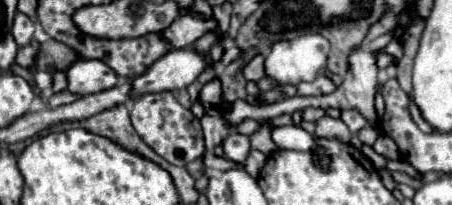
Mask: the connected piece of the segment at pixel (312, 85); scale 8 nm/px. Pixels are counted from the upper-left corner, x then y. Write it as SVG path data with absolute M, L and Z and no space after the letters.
M319 74L313 82L303 82L297 88L299 88L299 96L321 96L321 94L335 92L337 86L331 82L331 78L327 78L325 74Z

